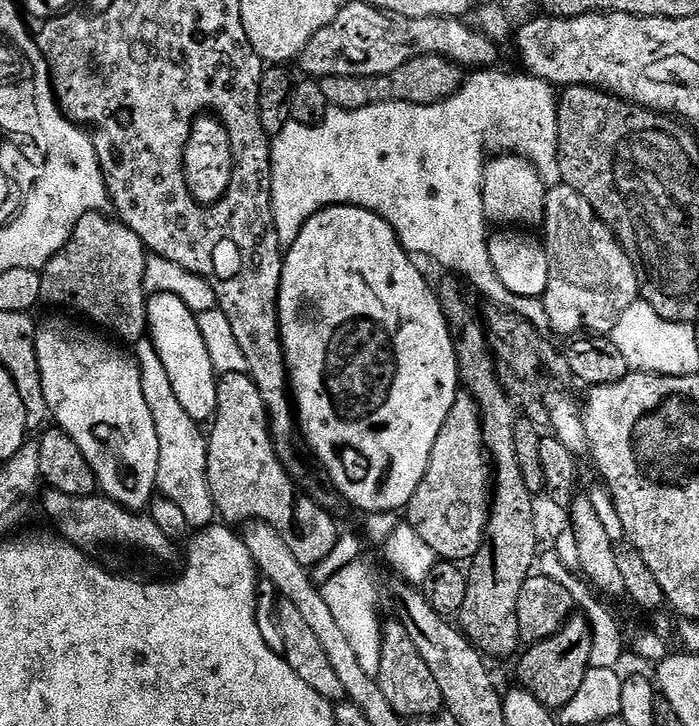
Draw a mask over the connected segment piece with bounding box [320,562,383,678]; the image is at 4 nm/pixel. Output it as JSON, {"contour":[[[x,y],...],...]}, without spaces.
{"contour":[[[356,562],[345,563],[342,570],[336,572],[321,585],[326,606],[330,608],[330,614],[341,627],[342,634],[349,639],[353,651],[357,652],[358,662],[366,674],[375,678],[381,670],[381,634],[383,632],[381,617],[378,618],[378,602],[382,600],[382,594],[376,590],[376,580],[371,570],[364,564]]]}

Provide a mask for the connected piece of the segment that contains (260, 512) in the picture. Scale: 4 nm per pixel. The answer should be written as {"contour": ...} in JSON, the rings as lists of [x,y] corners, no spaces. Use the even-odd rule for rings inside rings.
{"contour":[[[226,372],[217,379],[218,406],[208,437],[208,481],[221,521],[229,525],[261,520],[270,525],[305,566],[315,566],[337,551],[340,532],[332,516],[308,496],[296,497],[293,477],[276,457],[268,432],[268,411],[247,372]]]}

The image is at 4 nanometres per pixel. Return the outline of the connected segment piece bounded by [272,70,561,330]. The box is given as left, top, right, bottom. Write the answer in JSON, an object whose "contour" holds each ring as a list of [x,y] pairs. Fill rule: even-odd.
{"contour":[[[492,70],[473,71],[476,73],[473,76],[469,75],[452,96],[449,96],[447,100],[439,100],[436,104],[386,102],[385,104],[375,104],[374,106],[366,106],[365,108],[350,110],[349,112],[345,108],[332,108],[318,124],[288,123],[272,140],[272,212],[273,224],[276,227],[278,236],[284,236],[284,240],[296,240],[302,230],[302,226],[306,226],[306,222],[315,212],[320,212],[324,208],[333,208],[336,204],[351,204],[353,208],[365,208],[384,219],[394,230],[394,234],[399,238],[401,246],[404,247],[405,244],[408,244],[405,250],[413,257],[429,256],[434,263],[448,268],[444,270],[463,278],[473,289],[476,287],[486,299],[490,300],[488,302],[491,305],[520,316],[539,330],[547,329],[548,319],[546,318],[546,306],[543,299],[519,297],[518,294],[508,290],[503,285],[502,280],[498,276],[498,271],[495,270],[494,264],[490,260],[490,252],[488,250],[490,223],[483,214],[483,174],[486,157],[489,155],[489,153],[487,154],[488,147],[501,148],[498,149],[501,153],[521,156],[528,160],[529,163],[535,165],[537,171],[543,176],[546,185],[551,186],[561,183],[560,163],[558,162],[558,118],[556,117],[558,96],[554,91],[553,85],[546,80],[537,80],[535,76],[527,74],[507,76],[504,72],[488,71]]]}

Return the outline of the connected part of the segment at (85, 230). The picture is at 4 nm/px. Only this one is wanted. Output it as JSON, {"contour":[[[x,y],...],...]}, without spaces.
{"contour":[[[87,212],[82,218],[78,218],[63,250],[54,254],[48,265],[40,272],[40,299],[44,302],[49,300],[60,308],[73,308],[85,316],[85,321],[93,320],[88,322],[97,329],[111,334],[125,345],[135,346],[145,339],[148,330],[144,287],[144,269],[147,268],[148,262],[149,257],[138,234],[134,234],[134,231],[128,229],[120,220],[112,216],[110,218],[104,212]]]}

